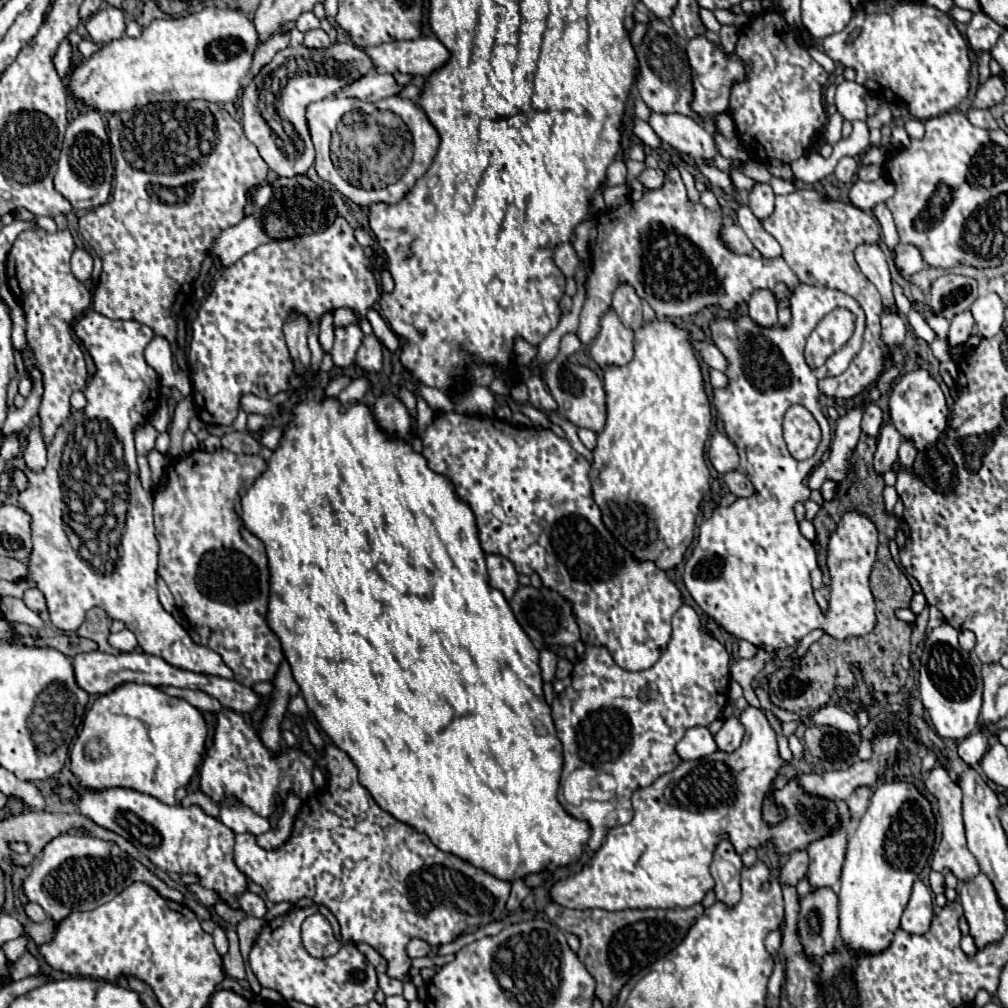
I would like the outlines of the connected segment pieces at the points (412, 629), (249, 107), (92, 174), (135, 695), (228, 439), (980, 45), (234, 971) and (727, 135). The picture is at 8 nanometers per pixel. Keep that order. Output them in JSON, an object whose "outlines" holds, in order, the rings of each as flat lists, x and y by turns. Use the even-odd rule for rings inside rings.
{"outlines":[[[308,389,306,401,296,405,296,419,286,427,280,447,268,461,268,469,242,497,242,519,246,527,264,541,270,563,270,603,266,619,282,643,282,651,292,667,292,675,300,685,308,709,336,747,348,753,358,769,360,783,370,791,374,801,398,821,428,835,440,851,452,853,502,881,526,879,544,869,554,871,558,867,574,865,586,849,592,827,588,821,580,821,566,813,556,797,564,755,542,691,540,663,536,663,540,661,540,651,524,629,520,629,504,595,488,583,486,555,480,547,472,509,456,497,448,477,434,473,424,457,412,451,408,441,384,433,366,405,356,403,346,413,340,413,340,403,336,399,320,403,320,397,322,391],[534,721,540,721,546,727,548,733,544,737,536,733]],[[336,43,330,49,320,49,320,51,308,49,304,45,296,47,296,49,286,47,280,53,276,53,276,57,268,65,264,65,264,69,260,69,260,73,242,91,244,133,246,133,248,141,254,143,254,147,258,149,258,153,266,161,266,165,272,171,276,171,280,177,294,177,294,175,306,173,310,169,310,165,314,163,314,147,312,147,312,139,310,139,308,125,304,119,304,109,312,101,320,101,324,97,330,97,332,93,336,93,344,85,356,81,368,69,372,69,372,61,364,53,364,49,358,49,352,43]],[[94,109,82,111,66,129,66,139,58,161,58,173,54,177,56,189,72,203,74,209,94,209,106,203,114,175,114,165,110,159,112,155,108,145,108,133,100,113]],[[124,683,124,685,116,687,114,691,110,691,110,693,106,693,106,695,100,695,100,697,94,701,94,705,90,707,90,711,88,711,86,717,84,717,84,725,82,725,82,731,80,731,80,733,82,733,82,739,80,739,80,735,78,735,78,739,76,739,76,743,74,743,72,751,70,751,70,771,78,777,80,787,84,787,84,789,88,789,88,791,104,791,104,789,112,789,112,787,128,787,128,789,134,789,134,791,152,795,152,797,160,799,160,801,166,803,166,805,176,805,176,799,174,799,176,789,178,789,178,787,184,787,184,785,190,781,190,777,194,775,194,771,196,771,196,767,198,767,198,761,202,761,204,751,190,751,190,741,198,741,198,739,204,741,204,737,206,737,206,723,204,723,202,713,200,713,196,707,192,707,188,701,184,701,184,699,170,697,170,695,166,695,164,691,160,691,160,689,152,687,152,685]],[[232,431,232,433,224,435,222,437,222,447,232,451,232,453,246,453,246,455,252,455,252,453,260,451,260,443,248,431]],[[976,13,972,17,972,21,968,23,968,31,966,31,970,49,974,51,974,55,978,57,980,53,990,51,996,45,1002,31,1004,31,1004,27,1000,27,996,21,992,21,986,13]],[[224,929,226,931,226,937,230,941,230,949,228,953,224,955,224,971,228,977,232,979,244,979,244,961,242,961,242,955,240,955,240,949,238,949,238,937,236,937,236,931,234,929]],[[722,113,722,115,718,117,718,121,716,121,716,131,718,131,724,139,734,139,734,137,736,137,734,123,732,123,732,119,730,119,726,113]]]}

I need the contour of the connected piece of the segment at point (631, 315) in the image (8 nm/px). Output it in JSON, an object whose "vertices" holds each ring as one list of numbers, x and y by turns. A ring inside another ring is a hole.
{"vertices":[[620,285,614,291,614,299,612,299,612,309,616,311,616,315,620,317,620,321,636,331,644,325,642,321,642,305,640,305,640,297,636,295,636,291,630,285]]}

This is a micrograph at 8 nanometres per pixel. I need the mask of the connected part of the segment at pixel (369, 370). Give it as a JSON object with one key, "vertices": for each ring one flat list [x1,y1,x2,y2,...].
{"vertices":[[374,335,364,337,358,355,356,355,356,365,366,373,366,375,376,375,382,369,382,345]]}

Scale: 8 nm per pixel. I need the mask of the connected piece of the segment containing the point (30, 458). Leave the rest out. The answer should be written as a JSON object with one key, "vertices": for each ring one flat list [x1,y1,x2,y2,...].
{"vertices":[[32,417,30,421,30,433,28,433,28,445,24,449,24,461,30,469,40,471,46,467,46,443,40,429,40,417]]}

